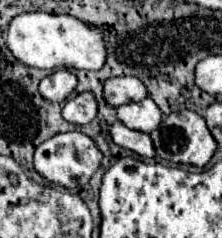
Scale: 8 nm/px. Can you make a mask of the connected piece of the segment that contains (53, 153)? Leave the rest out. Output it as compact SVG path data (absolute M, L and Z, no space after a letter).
M66 132L42 142L34 152L32 164L34 164L34 170L48 182L58 184L62 188L74 188L74 186L84 186L84 182L92 178L92 174L100 166L100 156L102 152L98 150L92 138L88 138L82 132Z

